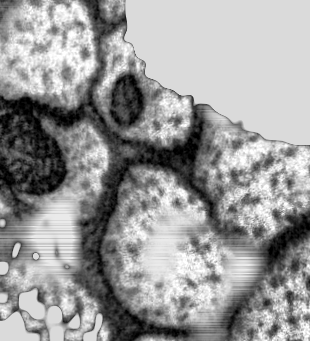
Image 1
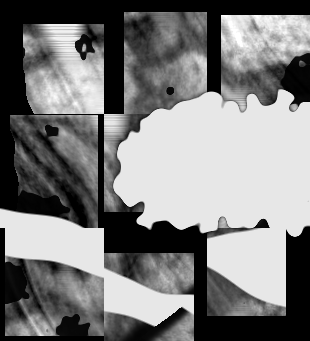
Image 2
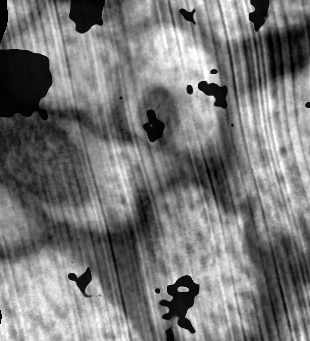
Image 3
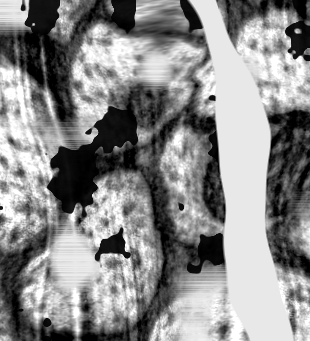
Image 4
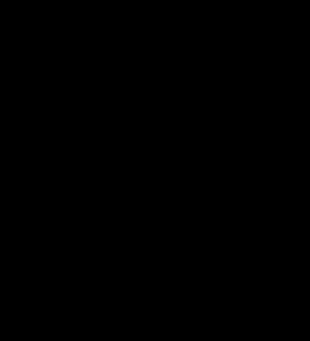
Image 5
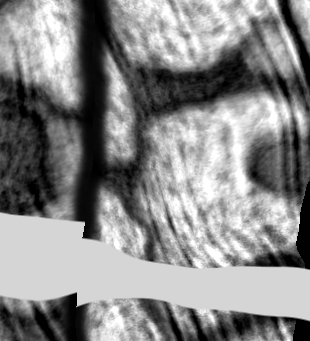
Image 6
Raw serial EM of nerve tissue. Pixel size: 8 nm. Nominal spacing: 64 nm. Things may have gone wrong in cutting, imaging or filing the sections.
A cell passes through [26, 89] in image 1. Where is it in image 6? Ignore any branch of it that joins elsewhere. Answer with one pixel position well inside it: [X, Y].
[59, 38]

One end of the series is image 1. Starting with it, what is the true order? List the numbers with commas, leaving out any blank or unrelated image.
1, 4, 6, 3, 2

